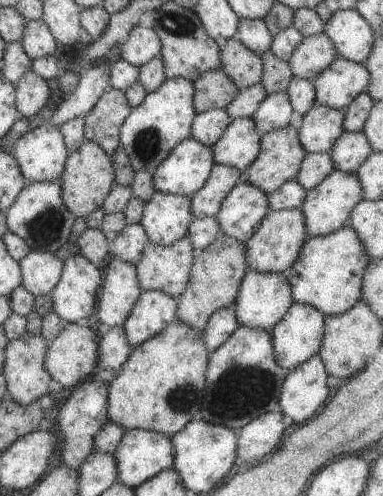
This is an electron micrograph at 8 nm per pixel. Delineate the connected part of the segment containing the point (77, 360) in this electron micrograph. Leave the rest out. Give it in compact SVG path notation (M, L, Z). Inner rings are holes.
M67 324L47 344L43 367L62 388L73 387L88 378L96 367L98 343L89 327Z

